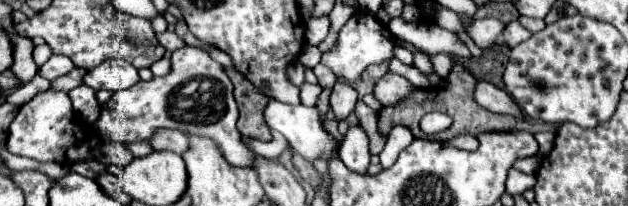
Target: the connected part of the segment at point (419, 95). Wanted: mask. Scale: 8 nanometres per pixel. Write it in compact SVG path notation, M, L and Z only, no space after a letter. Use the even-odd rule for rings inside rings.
M454 64L450 74L446 76L446 86L442 88L424 88L424 90L414 90L414 94L408 94L404 98L404 102L398 102L398 106L384 106L380 112L378 112L378 128L382 130L384 136L390 134L390 130L398 124L410 128L410 132L414 134L414 138L424 138L424 140L439 141L442 143L452 140L454 136L458 134L480 134L480 132L502 132L502 130L514 130L516 128L516 118L510 116L510 114L494 114L494 112L488 112L488 110L482 110L472 94L474 94L474 86L476 86L476 78L464 70L462 64ZM428 112L444 112L448 116L454 118L454 126L446 132L440 132L440 134L424 134L420 130L420 118Z

